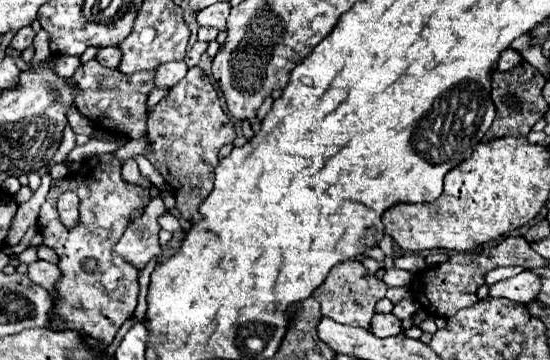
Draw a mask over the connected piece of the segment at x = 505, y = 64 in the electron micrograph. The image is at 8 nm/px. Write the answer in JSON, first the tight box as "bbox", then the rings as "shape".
{"bbox":[497,48,523,70],"shape":[[[507,48],[507,50],[501,54],[501,58],[499,58],[499,66],[497,66],[497,70],[511,70],[511,68],[517,66],[521,60],[523,60],[523,58],[521,58],[521,54],[519,54],[517,50]]]}

